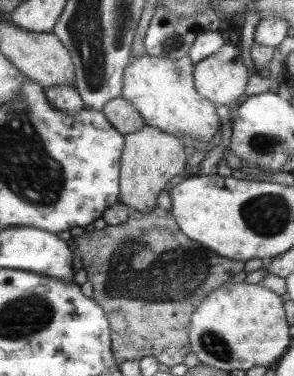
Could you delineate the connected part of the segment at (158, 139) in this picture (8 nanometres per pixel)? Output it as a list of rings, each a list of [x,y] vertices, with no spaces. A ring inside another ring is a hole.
[[[145,126],[136,133],[125,136],[125,150],[122,152],[122,195],[123,204],[132,211],[141,213],[149,213],[155,210],[157,205],[157,197],[163,189],[169,188],[169,181],[177,175],[185,172],[185,163],[187,161],[187,153],[183,142],[173,135],[169,135],[166,131],[161,131],[158,127]]]

